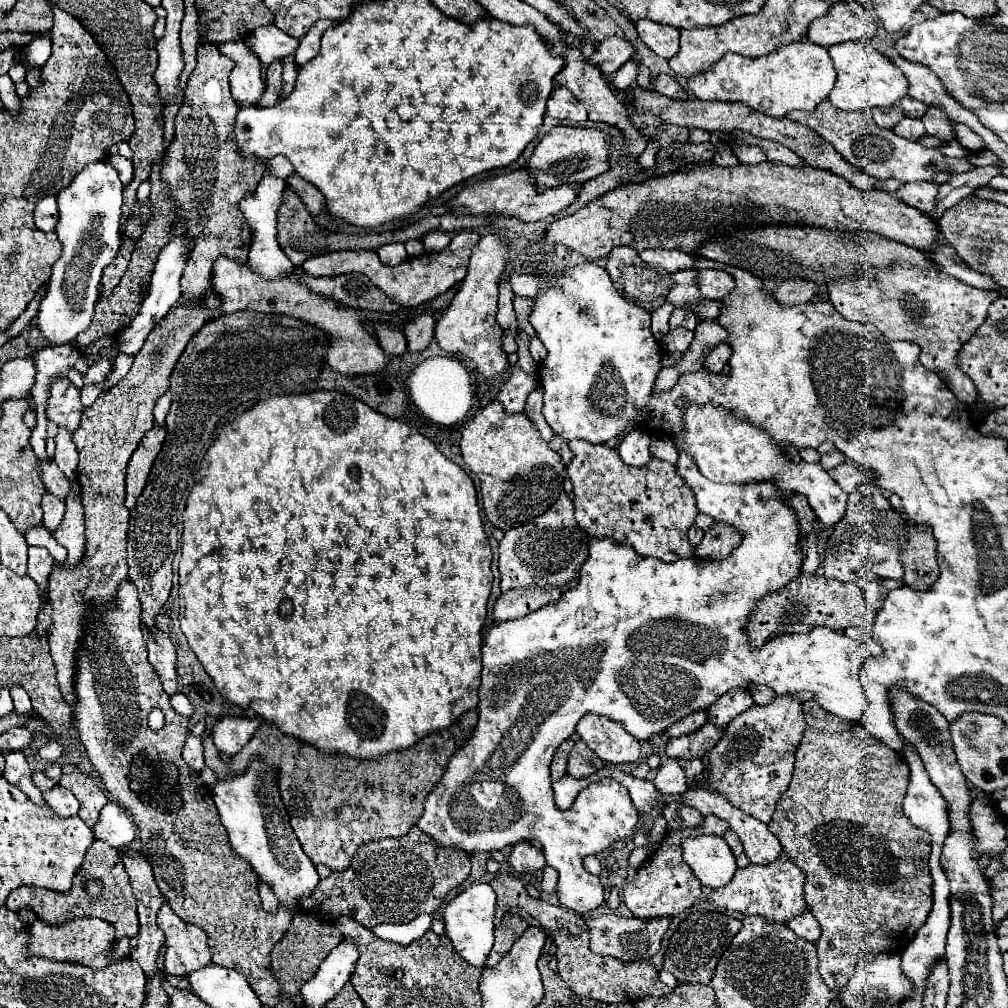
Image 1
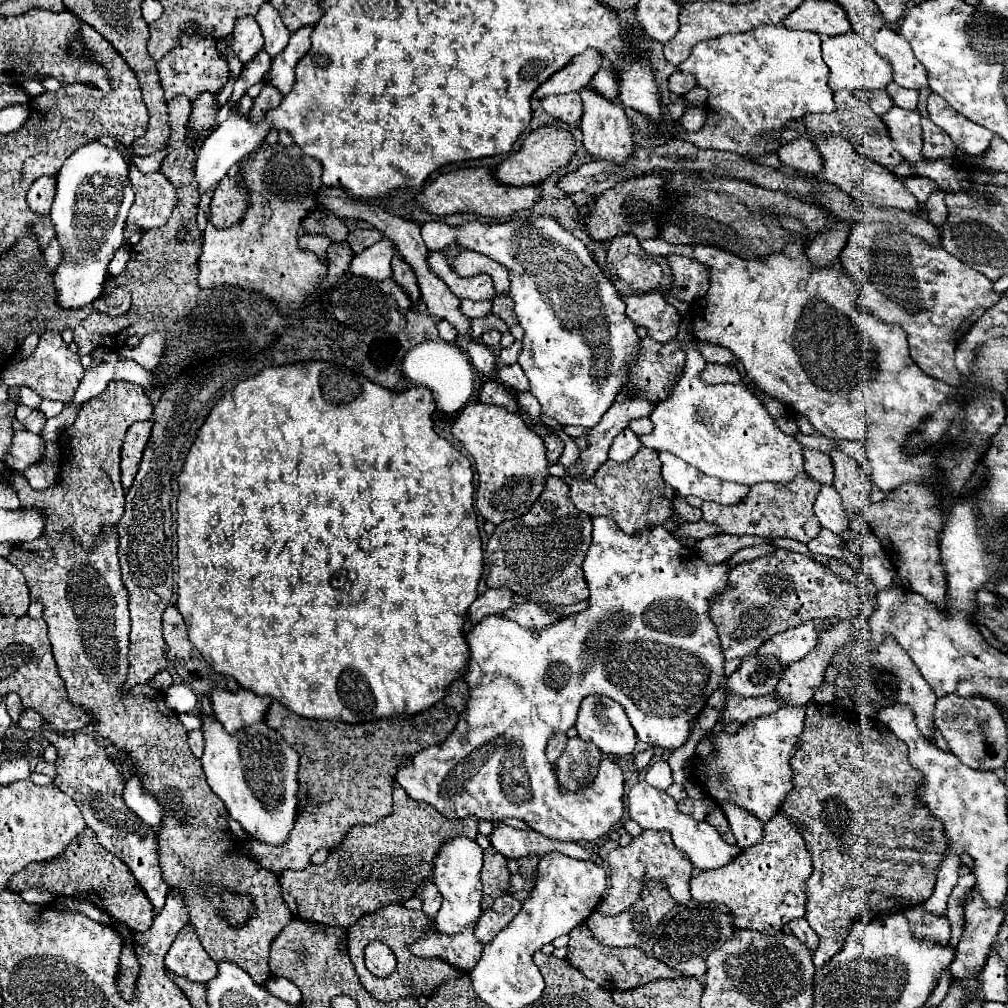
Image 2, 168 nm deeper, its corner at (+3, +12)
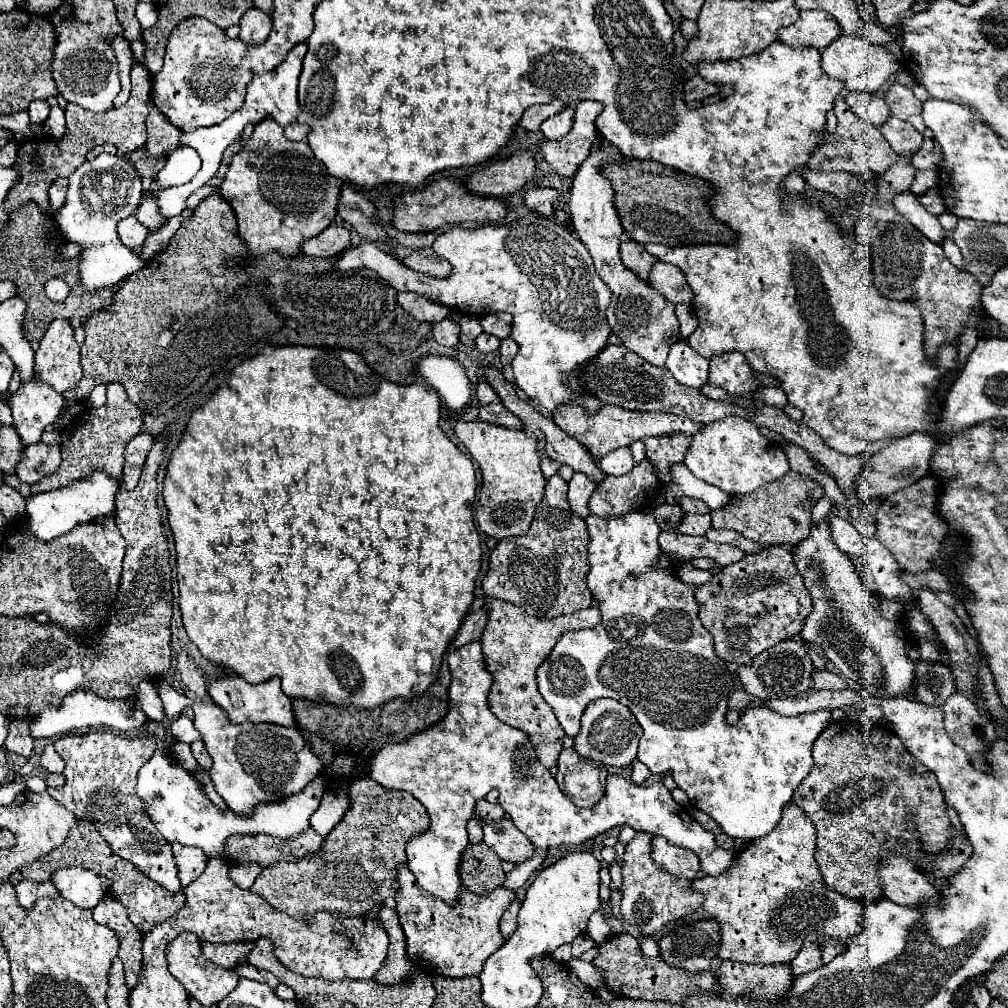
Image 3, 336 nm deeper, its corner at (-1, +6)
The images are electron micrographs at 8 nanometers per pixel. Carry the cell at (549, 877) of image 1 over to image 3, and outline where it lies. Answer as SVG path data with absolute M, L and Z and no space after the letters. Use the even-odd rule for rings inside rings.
M397 864L397 884L395 910L407 938L407 956L419 970L431 976L475 976L483 970L485 960L503 946L505 938L499 932L499 920L505 908L515 900L513 890L495 888L477 896L471 890L461 888L457 904L449 906L441 898L427 894L405 864Z

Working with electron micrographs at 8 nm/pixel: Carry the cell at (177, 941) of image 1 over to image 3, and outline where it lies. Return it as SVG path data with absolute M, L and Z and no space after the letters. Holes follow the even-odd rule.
M184 932L177 938L173 938L167 944L167 968L169 972L181 982L181 986L187 990L191 998L195 998L203 1006L213 1006L219 1004L235 986L239 984L239 976L233 970L223 970L215 966L211 960L207 960L201 952L201 942L193 933Z

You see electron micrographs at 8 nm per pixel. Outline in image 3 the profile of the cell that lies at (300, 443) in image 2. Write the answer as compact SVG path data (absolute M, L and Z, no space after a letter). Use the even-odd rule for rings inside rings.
M265 346L261 354L243 360L229 372L229 382L219 384L219 388L207 398L207 402L193 410L193 414L187 420L187 428L183 432L183 438L179 440L177 448L173 450L169 462L167 462L167 474L163 480L163 502L169 512L167 520L173 532L175 540L175 552L177 552L177 584L179 584L179 608L183 616L183 626L191 638L191 642L201 650L201 654L217 664L223 664L231 670L235 670L239 676L243 676L251 684L265 682L273 676L279 676L283 682L283 692L289 694L291 698L309 698L309 700L327 700L337 706L359 706L359 708L371 708L371 706L381 706L389 702L391 698L413 698L421 694L437 676L443 654L449 646L451 636L457 634L465 614L469 612L469 606L473 602L473 588L475 588L475 578L481 568L481 546L479 546L479 534L473 524L473 502L475 502L475 490L477 490L477 480L475 480L475 468L471 460L443 434L439 428L439 412L441 412L441 402L435 390L427 384L409 384L401 386L395 382L389 382L387 378L379 378L363 356L359 356L353 350L345 350L339 346L331 346L337 350L317 350L317 348L329 348L329 346Z

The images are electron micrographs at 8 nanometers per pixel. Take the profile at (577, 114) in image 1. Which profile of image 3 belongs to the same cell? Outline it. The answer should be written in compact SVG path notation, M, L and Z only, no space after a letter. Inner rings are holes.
M565 108L563 112L547 118L541 124L541 132L545 134L545 138L559 140L559 138L563 138L563 136L569 134L569 130L573 126L573 118L575 118L575 110L573 108Z

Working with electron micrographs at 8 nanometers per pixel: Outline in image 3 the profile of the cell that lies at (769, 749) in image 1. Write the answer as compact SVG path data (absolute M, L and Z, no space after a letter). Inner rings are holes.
M815 670L813 686L817 690L843 690L843 688L847 688L847 682L829 670Z

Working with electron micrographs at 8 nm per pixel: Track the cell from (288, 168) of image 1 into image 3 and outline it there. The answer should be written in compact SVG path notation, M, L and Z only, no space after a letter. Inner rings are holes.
M293 122L293 124L289 124L287 128L285 128L285 136L289 138L289 140L305 140L307 138L307 134L309 134L309 126L307 124L299 124L299 122Z

